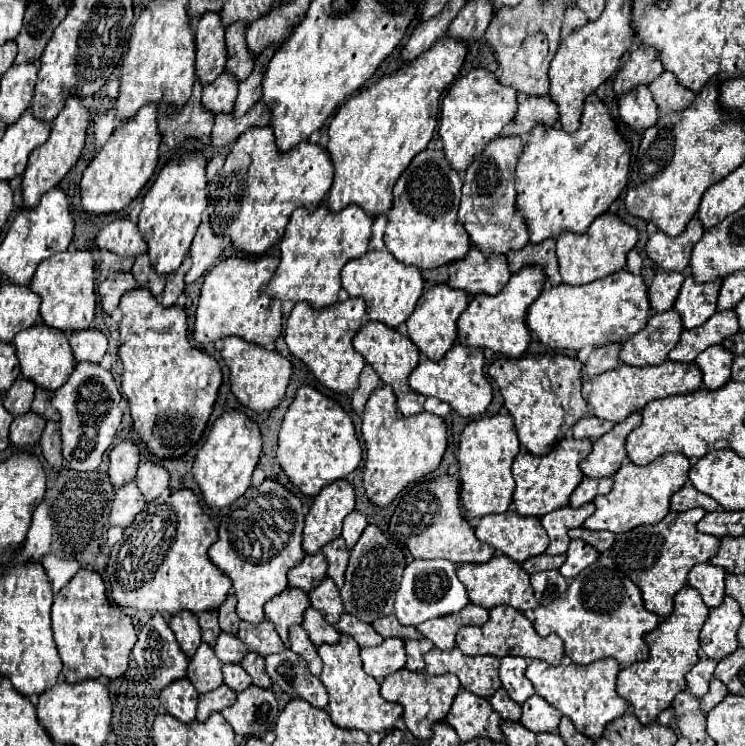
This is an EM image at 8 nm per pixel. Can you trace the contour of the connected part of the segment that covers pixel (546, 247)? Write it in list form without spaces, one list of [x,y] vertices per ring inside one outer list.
[[[545,240],[541,244],[527,244],[523,250],[507,254],[511,274],[517,274],[525,266],[539,266],[547,276],[547,284],[559,286],[559,270],[557,270],[557,254],[555,254],[555,240]]]

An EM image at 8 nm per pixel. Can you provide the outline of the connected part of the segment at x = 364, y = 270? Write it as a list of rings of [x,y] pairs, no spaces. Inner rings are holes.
[[[387,250],[365,252],[361,258],[351,260],[341,270],[343,288],[349,292],[349,298],[363,298],[367,306],[367,320],[381,322],[393,330],[401,328],[405,320],[413,314],[415,304],[423,292],[423,278],[419,268],[405,266]]]

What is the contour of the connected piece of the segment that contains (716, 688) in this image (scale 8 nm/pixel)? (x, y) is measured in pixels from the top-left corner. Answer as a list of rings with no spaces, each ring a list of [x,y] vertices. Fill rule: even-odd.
[[[711,680],[711,686],[709,686],[709,692],[705,694],[705,698],[701,700],[701,710],[707,714],[711,708],[715,708],[723,698],[727,696],[727,686],[723,686],[723,682],[719,680]]]

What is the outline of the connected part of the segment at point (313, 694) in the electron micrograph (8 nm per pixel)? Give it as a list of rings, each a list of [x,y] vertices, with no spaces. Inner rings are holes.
[[[293,650],[269,654],[265,658],[265,670],[269,678],[291,698],[303,698],[315,708],[327,706],[325,686],[307,668],[307,662]]]

